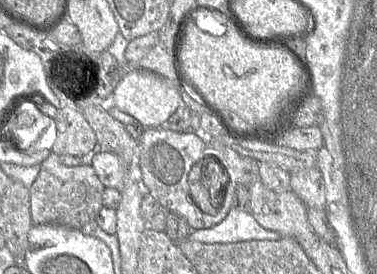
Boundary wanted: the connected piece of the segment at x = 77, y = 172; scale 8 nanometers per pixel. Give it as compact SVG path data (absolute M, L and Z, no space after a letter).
M51 153L41 163L39 174L29 188L32 223L33 225L56 224L81 229L87 223L95 220L101 208L104 207L102 195L105 188L91 165L66 166L60 162L59 155Z

